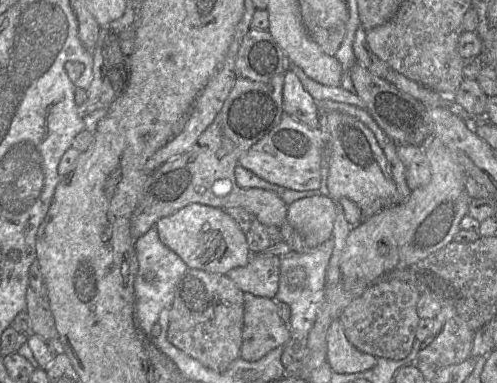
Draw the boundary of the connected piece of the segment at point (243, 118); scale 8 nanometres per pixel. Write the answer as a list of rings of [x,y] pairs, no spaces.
[[[285,72],[268,82],[237,78],[221,110],[195,144],[149,175],[131,217],[130,229],[134,239],[155,227],[161,218],[193,203],[222,209],[242,207],[262,224],[278,228],[287,222],[287,204],[280,194],[261,188],[243,188],[238,185],[234,173],[242,154],[274,129],[285,114],[282,100],[284,78]]]

